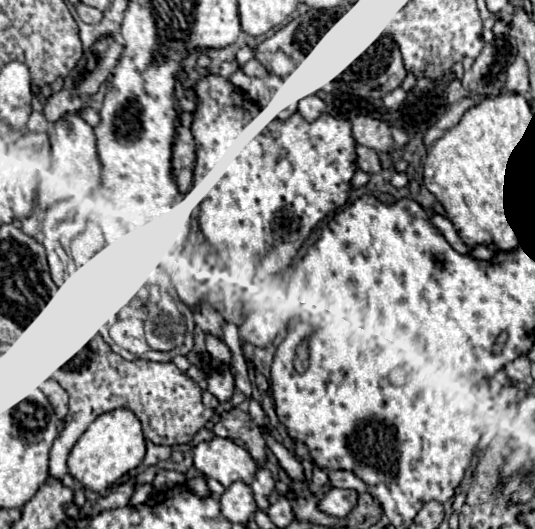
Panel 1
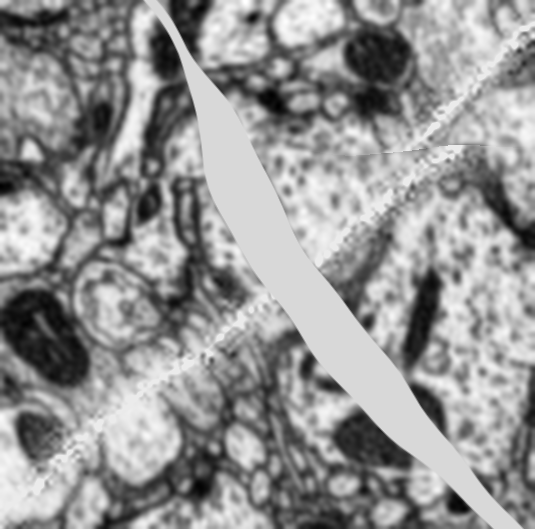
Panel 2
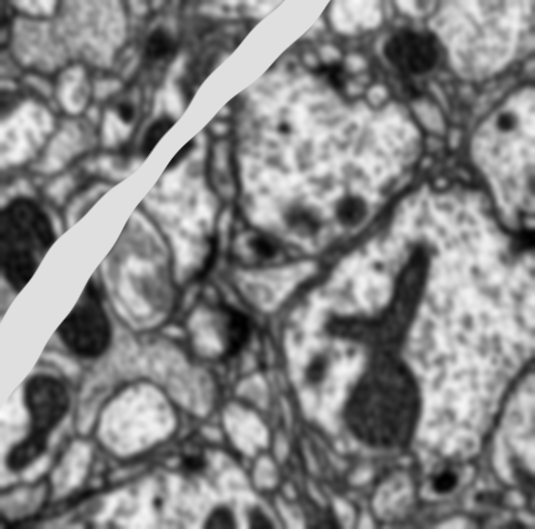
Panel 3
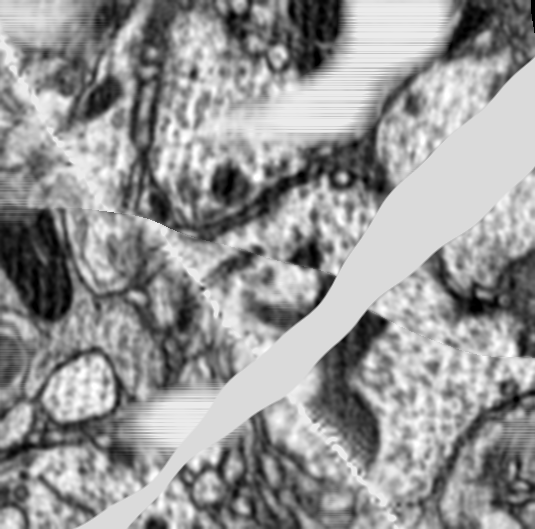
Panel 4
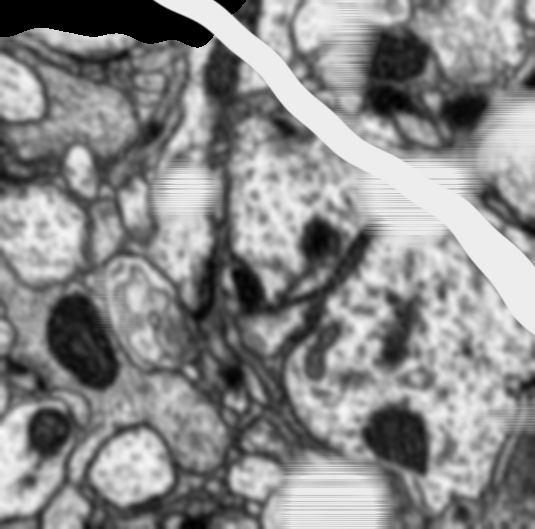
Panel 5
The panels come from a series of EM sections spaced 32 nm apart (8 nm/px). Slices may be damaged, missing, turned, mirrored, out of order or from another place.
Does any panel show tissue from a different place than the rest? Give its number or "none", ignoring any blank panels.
none

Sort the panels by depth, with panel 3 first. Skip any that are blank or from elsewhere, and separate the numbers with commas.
3, 4, 2, 5, 1

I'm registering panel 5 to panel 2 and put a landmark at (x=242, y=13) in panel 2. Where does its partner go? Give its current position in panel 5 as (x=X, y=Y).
(x=276, y=17)

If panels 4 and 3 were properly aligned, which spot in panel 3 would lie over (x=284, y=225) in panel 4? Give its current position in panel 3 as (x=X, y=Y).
(x=397, y=235)

